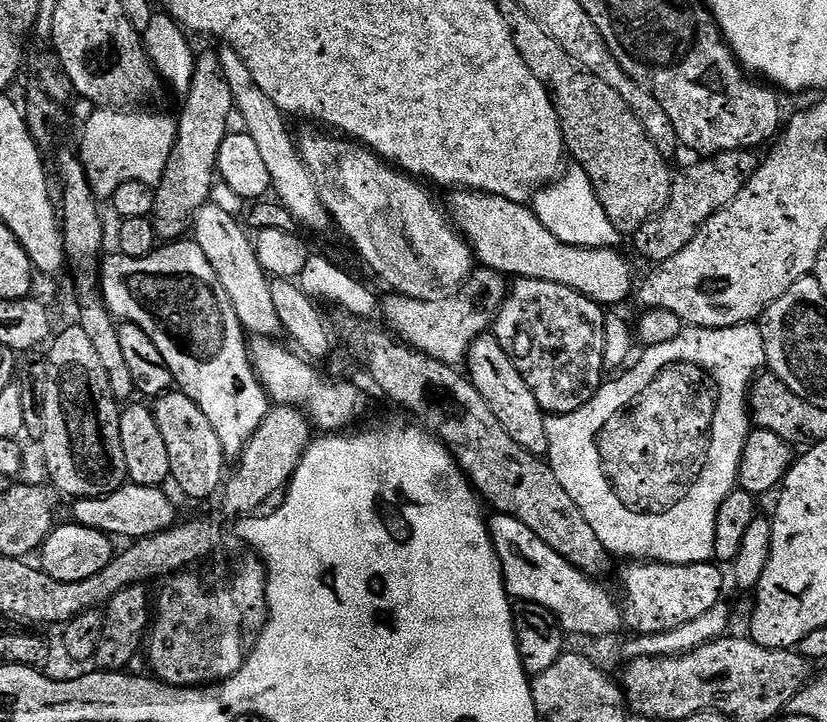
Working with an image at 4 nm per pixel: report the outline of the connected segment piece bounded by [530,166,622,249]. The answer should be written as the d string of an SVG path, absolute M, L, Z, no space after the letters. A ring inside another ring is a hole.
M579 166L570 168L532 197L530 201L532 211L540 219L542 226L546 226L550 234L554 234L554 238L570 246L619 249L622 233L614 226L614 222L610 222L610 218L606 218L606 212L598 202L598 194L594 194L594 186L584 169Z

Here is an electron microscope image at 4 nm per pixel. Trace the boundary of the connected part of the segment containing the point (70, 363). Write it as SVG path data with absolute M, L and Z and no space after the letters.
M72 326L57 331L51 346L44 385L42 434L38 438L38 444L44 447L47 479L57 493L65 492L71 498L108 496L128 480L120 433L121 405L110 390L110 378L106 378L106 370L86 330Z

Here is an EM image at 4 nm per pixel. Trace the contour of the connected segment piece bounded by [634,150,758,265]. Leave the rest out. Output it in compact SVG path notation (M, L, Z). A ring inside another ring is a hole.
M752 150L743 152L720 152L716 156L697 159L697 164L692 164L684 173L677 175L672 182L670 202L658 215L650 218L634 233L636 240L636 252L644 260L652 260L653 265L662 263L666 258L674 258L682 246L686 246L698 234L698 230L718 210L722 210L730 201L738 195L746 186L746 182L756 172L758 163L757 153Z

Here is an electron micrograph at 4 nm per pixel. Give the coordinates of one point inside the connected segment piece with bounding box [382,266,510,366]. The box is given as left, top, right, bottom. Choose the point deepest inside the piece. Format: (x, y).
(444, 329)

